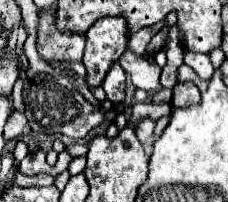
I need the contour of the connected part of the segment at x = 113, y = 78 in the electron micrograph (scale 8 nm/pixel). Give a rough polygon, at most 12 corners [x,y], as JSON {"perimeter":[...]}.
{"perimeter":[[119,63],[109,69],[103,89],[111,103],[125,97],[125,71]]}

